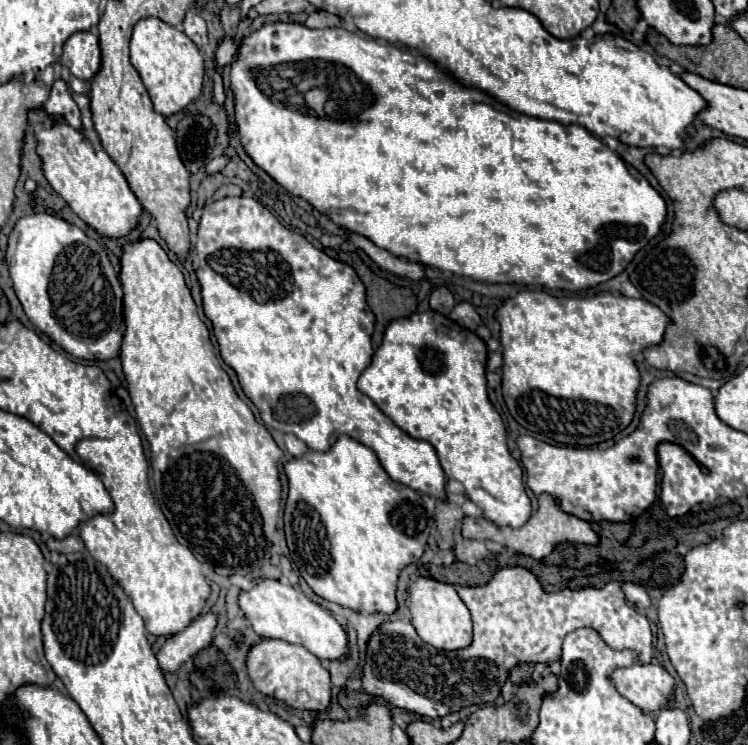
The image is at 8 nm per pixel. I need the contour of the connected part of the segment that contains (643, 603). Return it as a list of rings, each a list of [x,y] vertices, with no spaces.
[[[626,582],[626,584],[622,584],[622,590],[634,606],[638,606],[638,608],[648,608],[650,606],[650,596],[648,596],[646,588],[642,588],[638,584],[632,584],[632,582]]]

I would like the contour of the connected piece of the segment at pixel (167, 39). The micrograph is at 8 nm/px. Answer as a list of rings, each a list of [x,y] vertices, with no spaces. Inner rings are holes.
[[[144,18],[134,26],[130,40],[130,60],[138,70],[158,114],[172,116],[200,96],[204,78],[204,58],[200,50],[184,32],[164,24],[160,18]]]

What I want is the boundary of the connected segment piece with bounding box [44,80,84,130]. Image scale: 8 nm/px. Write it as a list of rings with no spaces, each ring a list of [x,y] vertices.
[[[56,80],[52,90],[50,90],[50,98],[46,102],[46,108],[48,116],[62,116],[62,120],[76,128],[76,130],[82,130],[82,120],[80,120],[80,110],[76,106],[76,102],[72,100],[72,94],[68,92],[68,84],[64,80]]]

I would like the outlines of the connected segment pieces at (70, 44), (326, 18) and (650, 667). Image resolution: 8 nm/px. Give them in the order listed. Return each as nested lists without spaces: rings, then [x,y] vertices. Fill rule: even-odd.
[[[78,32],[64,44],[62,66],[79,79],[90,81],[100,68],[100,40],[94,32]]]
[[[312,10],[304,22],[306,28],[328,28],[328,26],[340,26],[342,20],[334,14],[328,14],[324,10]]]
[[[656,662],[616,668],[612,680],[618,692],[644,712],[656,712],[674,702],[676,680]]]

